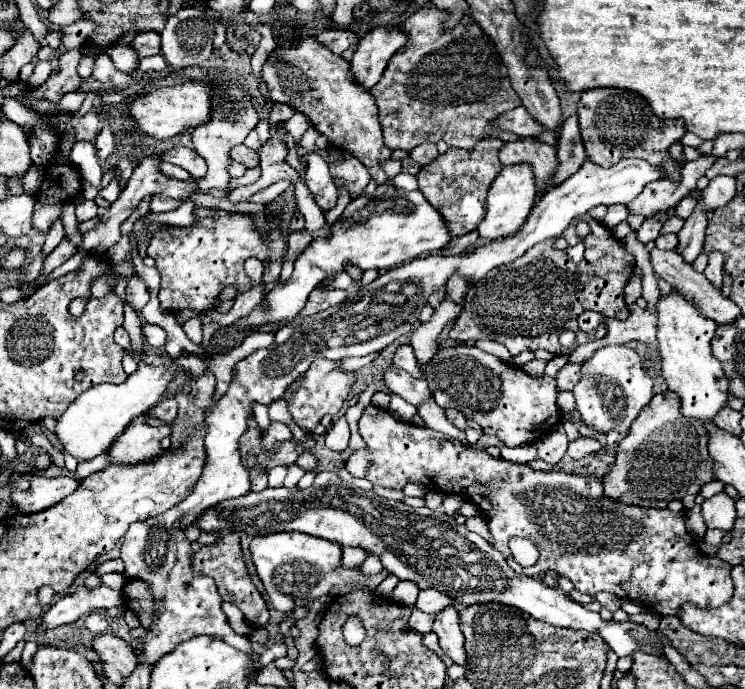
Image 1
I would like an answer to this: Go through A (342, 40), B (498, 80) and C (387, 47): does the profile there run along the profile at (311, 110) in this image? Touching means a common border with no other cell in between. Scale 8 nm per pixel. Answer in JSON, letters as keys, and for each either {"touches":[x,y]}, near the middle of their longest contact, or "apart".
{"A":{"touches":[326,47]},"B":{"touches":[379,122]},"C":{"touches":[355,79]}}

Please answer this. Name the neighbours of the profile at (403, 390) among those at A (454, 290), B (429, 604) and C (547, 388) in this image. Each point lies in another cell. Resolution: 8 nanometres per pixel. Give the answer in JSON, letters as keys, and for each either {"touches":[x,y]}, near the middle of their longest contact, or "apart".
{"A":"apart","B":"apart","C":{"touches":[427,385]}}

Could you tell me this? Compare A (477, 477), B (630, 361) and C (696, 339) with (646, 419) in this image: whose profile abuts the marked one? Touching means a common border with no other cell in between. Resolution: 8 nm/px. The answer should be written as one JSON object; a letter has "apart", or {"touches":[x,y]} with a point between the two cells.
{"A":{"touches":[633,504]},"B":{"touches":[638,414]},"C":{"touches":[680,408]}}

